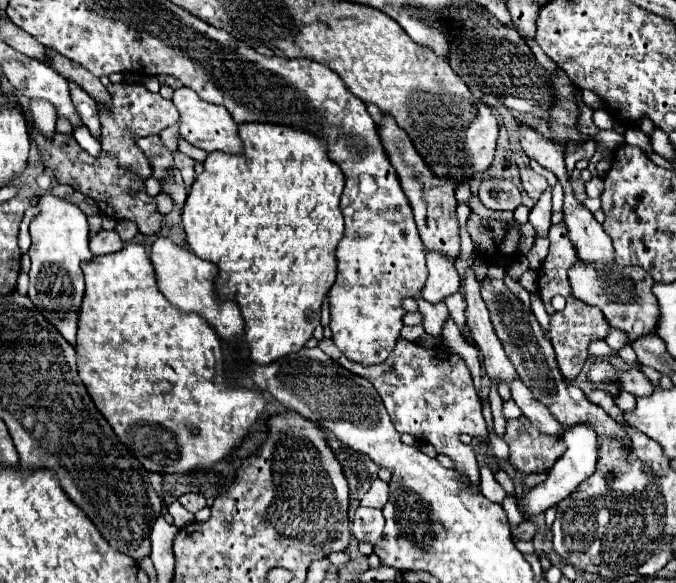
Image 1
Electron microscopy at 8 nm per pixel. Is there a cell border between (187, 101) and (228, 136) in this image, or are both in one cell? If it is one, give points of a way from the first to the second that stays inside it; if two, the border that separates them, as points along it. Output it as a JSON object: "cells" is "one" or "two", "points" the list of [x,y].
{"cells":"one","points":[[230,129]]}

